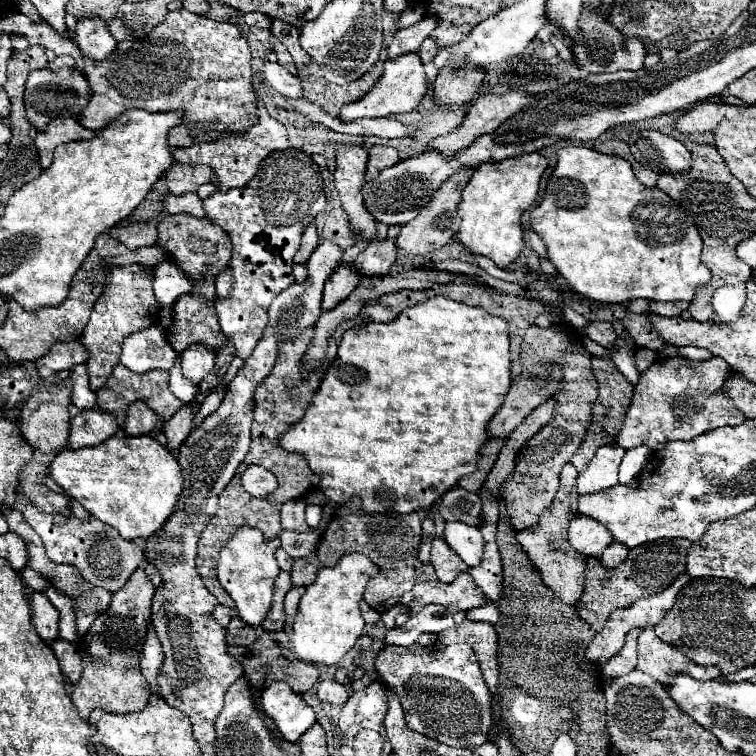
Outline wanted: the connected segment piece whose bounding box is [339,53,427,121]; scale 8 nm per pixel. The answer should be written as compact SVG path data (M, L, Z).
M407 53L393 61L385 61L385 69L383 69L383 75L379 77L379 81L363 97L343 105L339 111L339 119L355 121L355 119L363 119L363 117L389 117L389 115L397 115L397 113L409 113L419 105L419 101L423 99L425 93L427 93L427 81L425 81L425 73L423 73L423 63L417 53Z

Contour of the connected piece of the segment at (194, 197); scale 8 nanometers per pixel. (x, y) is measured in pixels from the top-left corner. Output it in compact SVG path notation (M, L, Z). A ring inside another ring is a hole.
M187 193L187 195L181 195L181 197L175 197L175 195L165 197L165 213L167 215L171 215L171 213L189 213L189 215L199 217L199 219L209 219L205 215L203 201L199 199L197 193Z

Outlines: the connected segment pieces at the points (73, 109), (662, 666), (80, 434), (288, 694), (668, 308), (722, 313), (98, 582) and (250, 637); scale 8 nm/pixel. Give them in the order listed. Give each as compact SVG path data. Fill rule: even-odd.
M63 67L57 73L49 71L49 69L31 71L29 79L27 79L27 85L25 85L27 119L29 119L29 123L35 129L43 131L51 119L57 119L57 117L79 117L81 111L89 103L89 93L91 93L91 89L89 89L87 79L75 69Z
M645 627L639 635L639 661L637 661L637 669L641 669L643 673L651 675L653 679L657 679L659 683L667 685L671 683L673 675L683 671L689 673L695 679L717 679L719 677L719 669L717 667L701 667L697 663L693 663L691 659L687 659L679 649L675 649L673 645L661 641L653 627Z
M81 411L71 419L71 433L69 433L69 447L95 447L119 431L119 425L113 415L103 411Z
M275 681L263 691L261 703L289 743L295 743L317 721L315 711L283 681Z
M673 301L673 303L651 303L651 313L663 315L663 317L679 317L683 311L689 309L689 303L685 301Z
M745 283L739 285L725 285L719 287L713 295L713 309L719 315L721 323L731 323L737 319L737 315L743 309L743 297L745 297Z
M27 507L23 511L25 523L33 527L33 531L41 537L45 551L51 561L57 563L67 563L73 565L81 571L81 577L95 585L95 587L105 587L109 593L115 593L123 587L123 583L129 579L129 575L141 567L145 561L143 549L133 543L121 539L119 531L115 527L109 527L107 523L101 523L97 517L89 515L87 519L77 519L77 517L65 517L65 515L49 515L41 513L35 507Z
M233 617L227 631L227 645L249 645L255 641L257 631L243 623L239 617Z

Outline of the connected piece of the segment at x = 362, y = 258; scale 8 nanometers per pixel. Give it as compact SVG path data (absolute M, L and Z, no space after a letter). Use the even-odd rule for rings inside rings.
M373 239L363 253L359 253L357 261L353 267L357 269L359 275L363 277L373 277L373 275L385 275L393 267L397 259L397 247L393 239Z

